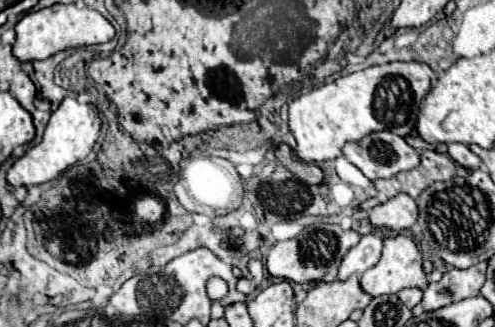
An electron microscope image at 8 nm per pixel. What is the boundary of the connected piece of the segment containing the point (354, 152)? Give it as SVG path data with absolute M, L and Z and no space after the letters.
M388 130L368 134L360 142L348 142L344 156L370 180L390 178L420 164L418 152L402 136Z

